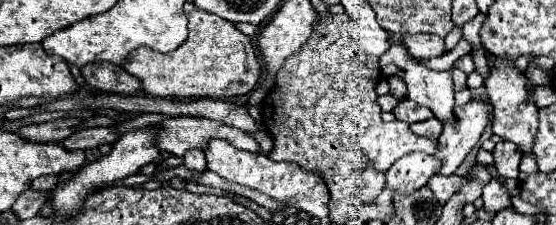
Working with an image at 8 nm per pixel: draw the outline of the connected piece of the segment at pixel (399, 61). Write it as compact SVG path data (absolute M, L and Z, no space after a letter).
M391 43L389 51L383 53L379 57L379 65L381 65L381 73L385 77L389 75L397 75L407 83L407 97L423 107L429 107L437 119L441 121L449 121L455 123L457 115L455 115L455 101L453 101L453 79L451 79L451 71L429 71L423 65L417 63L417 59L413 59L399 43Z

